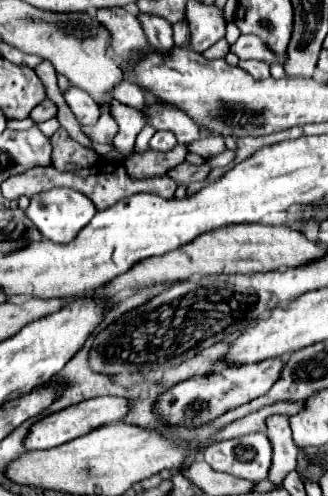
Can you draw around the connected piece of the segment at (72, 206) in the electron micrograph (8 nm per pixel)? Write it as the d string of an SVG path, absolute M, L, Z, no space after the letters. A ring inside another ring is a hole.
M56 188L44 194L36 194L30 198L30 206L26 208L26 216L34 222L40 234L58 244L70 242L92 220L94 214L96 214L96 208L92 206L92 200L88 200L84 194L72 188Z

